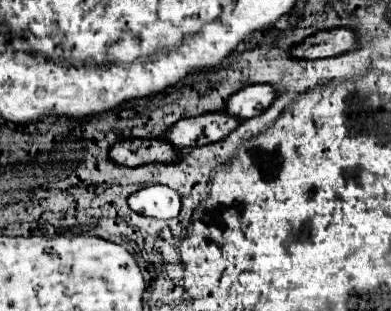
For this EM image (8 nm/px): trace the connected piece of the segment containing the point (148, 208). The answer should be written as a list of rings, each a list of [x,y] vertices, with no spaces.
[[[160,184],[146,186],[128,198],[128,206],[142,216],[152,216],[162,220],[176,218],[180,212],[180,194]]]

